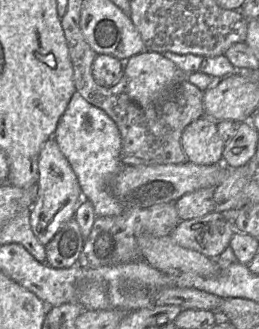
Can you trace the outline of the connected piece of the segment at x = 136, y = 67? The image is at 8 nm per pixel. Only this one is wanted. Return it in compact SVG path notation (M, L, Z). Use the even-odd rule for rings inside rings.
M147 50L125 61L124 75L129 98L147 107L190 74L183 73L163 54Z

